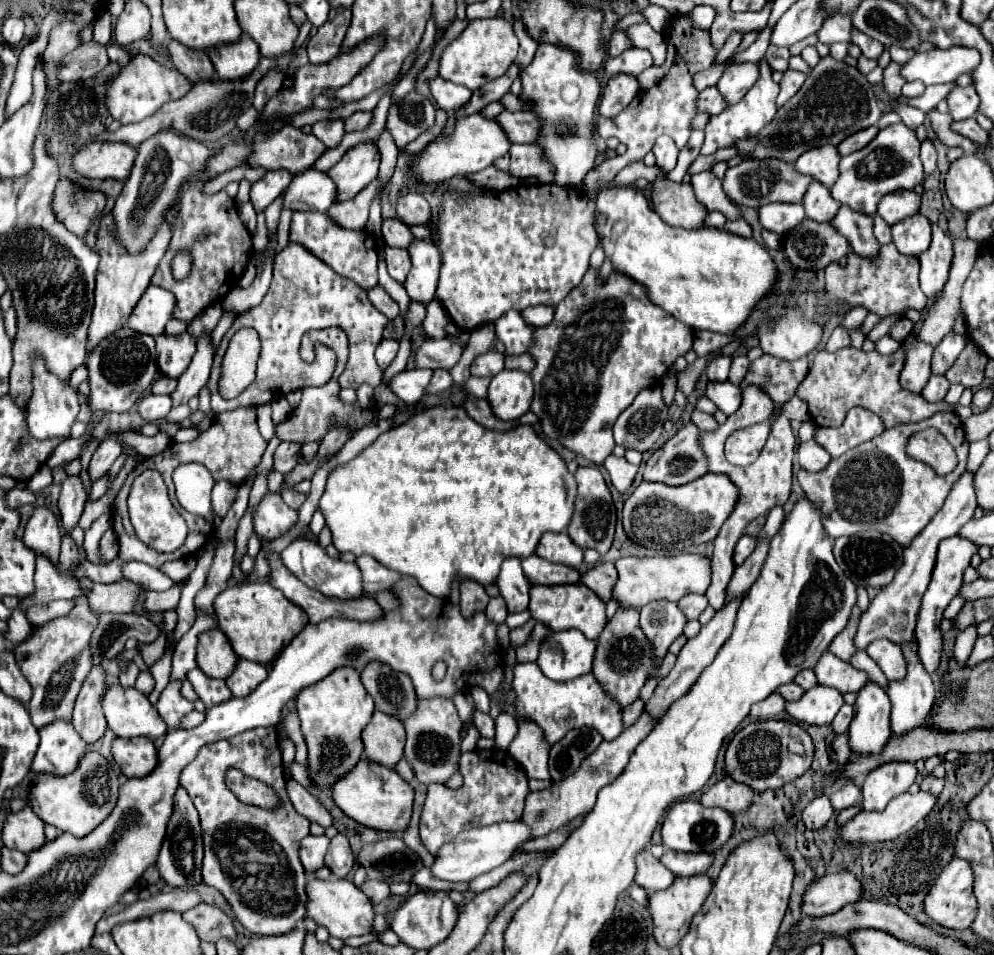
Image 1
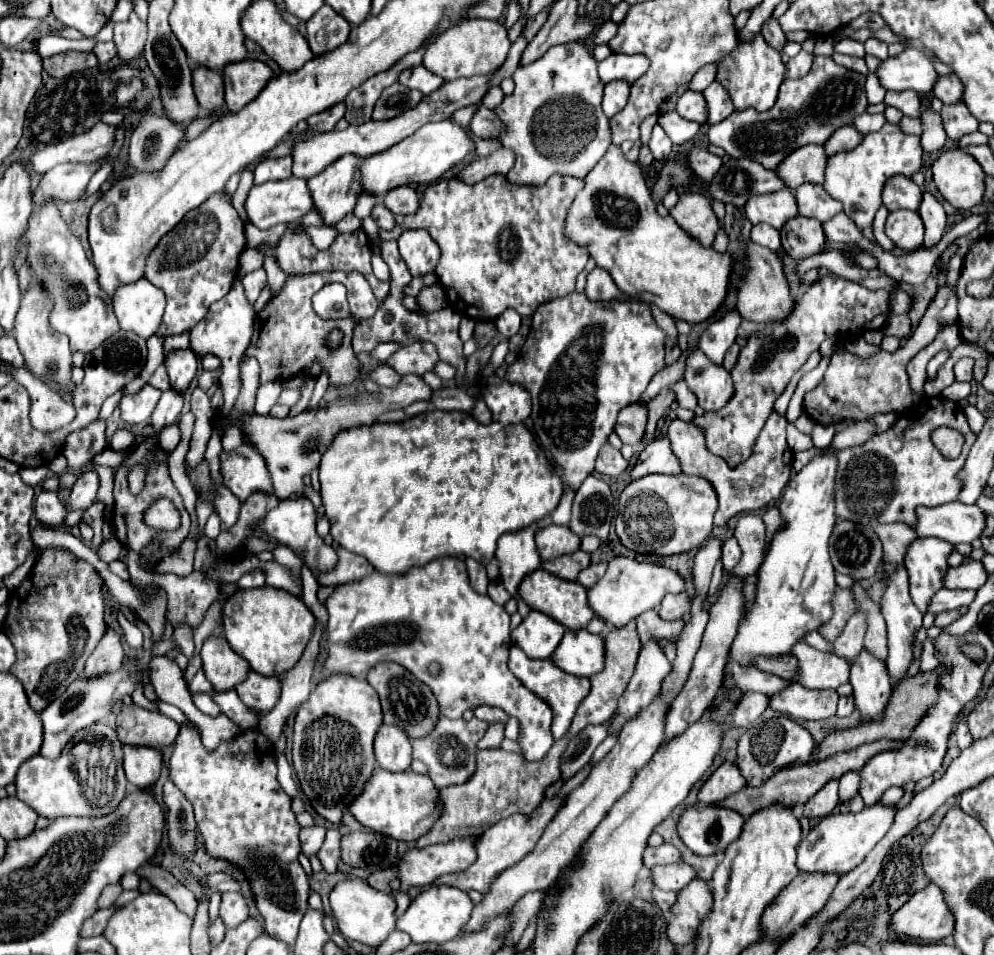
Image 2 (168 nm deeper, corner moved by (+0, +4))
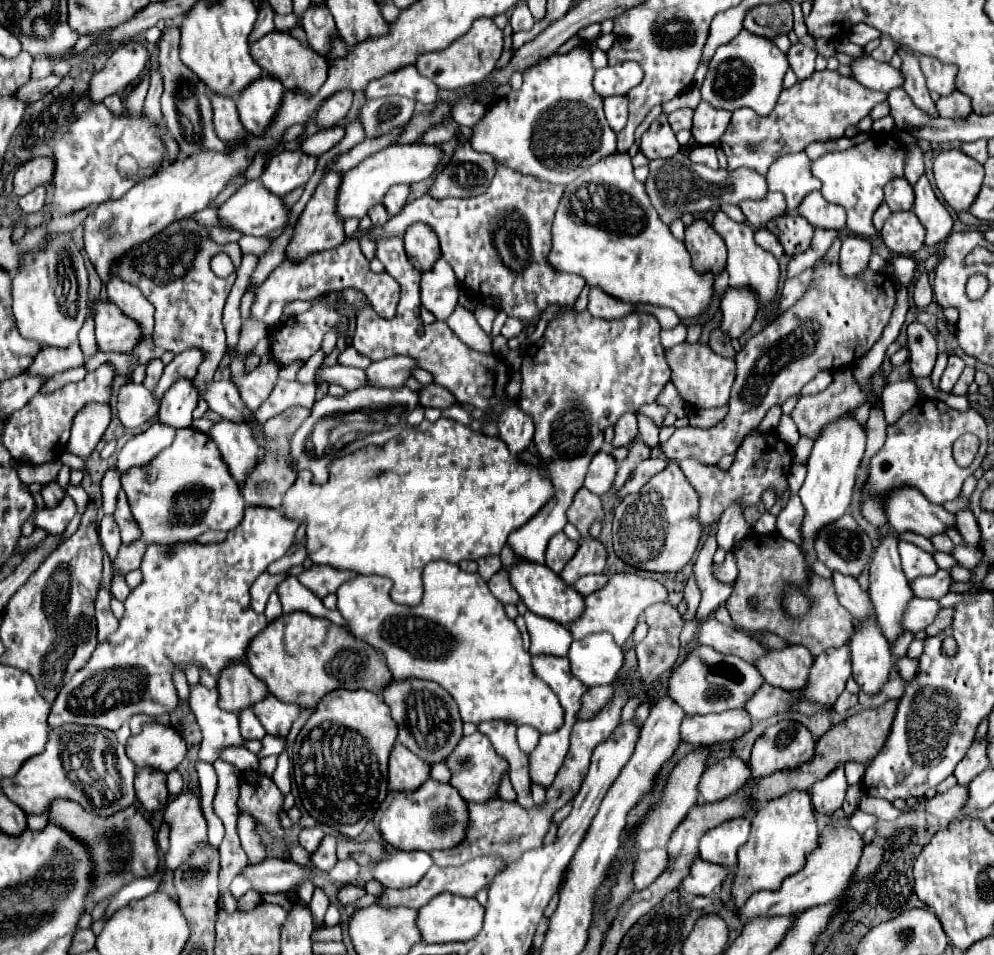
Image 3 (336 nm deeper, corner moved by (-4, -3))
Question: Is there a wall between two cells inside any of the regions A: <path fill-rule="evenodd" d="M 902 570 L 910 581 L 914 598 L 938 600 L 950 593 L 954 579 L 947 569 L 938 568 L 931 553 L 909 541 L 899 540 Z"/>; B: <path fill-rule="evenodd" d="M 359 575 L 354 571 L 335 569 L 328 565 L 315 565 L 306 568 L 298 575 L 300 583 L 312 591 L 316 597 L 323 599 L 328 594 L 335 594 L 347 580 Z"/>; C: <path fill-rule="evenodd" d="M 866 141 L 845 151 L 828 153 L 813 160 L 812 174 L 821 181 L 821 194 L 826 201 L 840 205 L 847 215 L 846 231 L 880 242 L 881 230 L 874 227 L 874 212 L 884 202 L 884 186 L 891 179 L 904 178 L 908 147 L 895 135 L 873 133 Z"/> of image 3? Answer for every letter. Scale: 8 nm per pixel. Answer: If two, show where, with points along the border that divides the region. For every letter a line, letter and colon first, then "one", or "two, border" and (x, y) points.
A: two, border (938, 568), (933, 574), (920, 576), (910, 581)
B: one
C: one

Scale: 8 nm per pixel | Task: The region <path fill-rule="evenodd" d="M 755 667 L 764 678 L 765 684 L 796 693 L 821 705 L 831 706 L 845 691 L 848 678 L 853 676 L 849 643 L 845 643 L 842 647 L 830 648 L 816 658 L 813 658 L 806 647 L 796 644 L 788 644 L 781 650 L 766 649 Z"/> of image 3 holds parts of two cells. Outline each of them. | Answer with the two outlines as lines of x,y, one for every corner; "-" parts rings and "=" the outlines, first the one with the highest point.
845,643
842,647
830,648
815,658
809,684
797,694
821,705
833,706
838,696
845,691
850,676
853,676
852,660
849,643
=
788,644
781,650
766,649
755,667
765,684
797,694
809,684
814,661
815,658
806,647

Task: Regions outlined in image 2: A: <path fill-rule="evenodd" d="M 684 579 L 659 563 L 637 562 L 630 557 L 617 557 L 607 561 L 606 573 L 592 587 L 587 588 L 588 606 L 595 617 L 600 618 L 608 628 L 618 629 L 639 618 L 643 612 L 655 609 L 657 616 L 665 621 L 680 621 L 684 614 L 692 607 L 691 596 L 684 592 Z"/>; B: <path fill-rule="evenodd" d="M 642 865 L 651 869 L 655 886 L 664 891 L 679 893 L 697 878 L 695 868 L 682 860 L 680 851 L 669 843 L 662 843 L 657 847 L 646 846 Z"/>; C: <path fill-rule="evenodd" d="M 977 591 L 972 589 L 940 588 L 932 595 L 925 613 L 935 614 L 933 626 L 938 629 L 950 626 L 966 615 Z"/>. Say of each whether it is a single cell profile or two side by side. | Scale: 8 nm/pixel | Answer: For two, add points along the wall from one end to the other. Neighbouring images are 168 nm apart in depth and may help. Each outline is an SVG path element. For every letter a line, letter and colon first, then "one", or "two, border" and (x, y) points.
A: two, border (683, 591), (668, 593), (660, 601), (656, 610)
B: two, border (681, 859), (671, 863), (658, 864), (650, 868)
C: two, border (968, 607), (961, 606), (947, 609), (935, 615)

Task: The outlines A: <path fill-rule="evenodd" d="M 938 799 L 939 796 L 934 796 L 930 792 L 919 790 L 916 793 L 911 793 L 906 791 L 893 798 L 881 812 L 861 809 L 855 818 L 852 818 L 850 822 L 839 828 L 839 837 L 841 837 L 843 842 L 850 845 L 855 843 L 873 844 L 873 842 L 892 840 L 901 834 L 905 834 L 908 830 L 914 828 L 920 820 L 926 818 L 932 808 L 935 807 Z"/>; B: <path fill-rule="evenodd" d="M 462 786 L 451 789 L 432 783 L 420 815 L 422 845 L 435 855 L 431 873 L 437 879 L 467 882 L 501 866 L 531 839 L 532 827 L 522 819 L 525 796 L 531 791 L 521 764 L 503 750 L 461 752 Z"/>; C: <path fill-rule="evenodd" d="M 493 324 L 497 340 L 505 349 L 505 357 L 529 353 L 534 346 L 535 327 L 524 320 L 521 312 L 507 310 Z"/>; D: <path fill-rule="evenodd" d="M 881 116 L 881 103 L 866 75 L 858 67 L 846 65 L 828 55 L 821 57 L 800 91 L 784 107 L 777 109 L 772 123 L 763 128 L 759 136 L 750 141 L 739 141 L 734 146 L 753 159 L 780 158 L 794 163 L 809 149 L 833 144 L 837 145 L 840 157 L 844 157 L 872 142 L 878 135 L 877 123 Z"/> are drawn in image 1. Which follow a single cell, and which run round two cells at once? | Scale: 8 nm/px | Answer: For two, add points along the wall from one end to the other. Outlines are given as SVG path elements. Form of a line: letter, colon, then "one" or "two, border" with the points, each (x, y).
A: one
B: two, border (520, 817), (500, 820), (486, 826), (470, 827), (448, 841), (435, 855)
C: one
D: two, border (876, 125), (860, 129), (837, 145)

